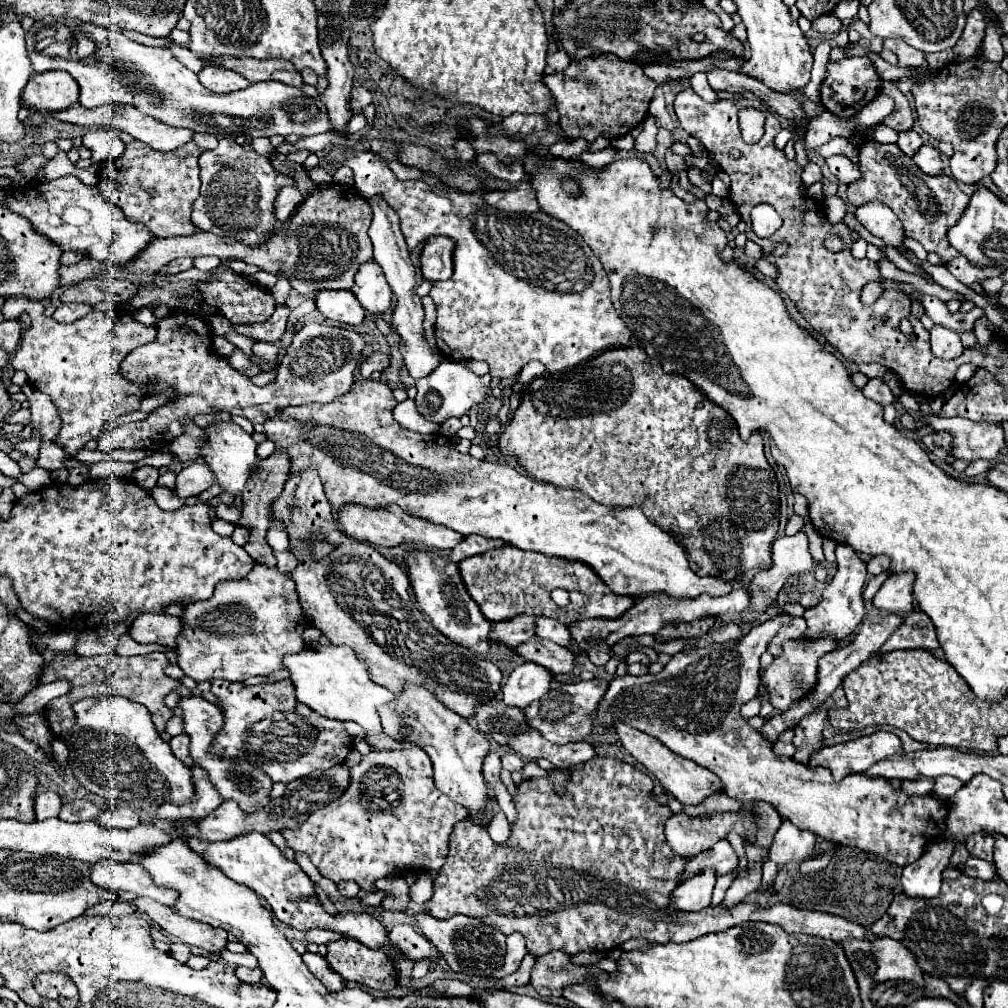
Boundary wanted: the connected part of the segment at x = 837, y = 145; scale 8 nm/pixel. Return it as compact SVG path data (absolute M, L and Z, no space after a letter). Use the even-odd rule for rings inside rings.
M836 137L836 139L832 139L830 143L822 145L822 147L818 149L818 153L820 153L822 157L846 155L846 157L852 159L852 163L858 163L858 149L856 149L848 139L844 139L844 137Z

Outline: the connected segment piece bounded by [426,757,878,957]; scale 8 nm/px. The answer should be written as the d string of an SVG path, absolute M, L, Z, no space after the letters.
M594 757L570 769L566 789L566 795L560 797L554 793L552 783L546 777L522 781L514 795L518 817L516 823L510 825L508 841L502 845L490 839L482 823L472 819L456 823L450 835L450 853L434 879L434 895L426 901L428 915L436 919L468 915L484 919L484 923L496 927L504 935L520 931L528 939L528 953L534 957L542 957L554 949L564 951L566 955L578 955L582 951L606 953L636 937L652 939L652 943L684 943L708 933L724 931L744 921L776 923L788 933L818 935L836 943L842 943L842 939L878 939L878 935L870 933L870 929L850 923L838 915L804 911L790 905L760 909L738 903L732 909L706 907L700 913L676 911L670 907L670 893L676 887L686 857L676 855L664 837L664 823L672 811L646 799L646 793L652 791L652 779L638 767L620 759Z

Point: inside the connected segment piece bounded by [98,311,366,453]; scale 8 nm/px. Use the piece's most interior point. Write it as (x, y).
(181, 358)

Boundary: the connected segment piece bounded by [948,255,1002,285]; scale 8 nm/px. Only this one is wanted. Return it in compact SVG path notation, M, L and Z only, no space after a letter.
M962 255L948 263L948 271L964 285L980 285L986 279L1002 275L1000 267L972 267L972 263L968 263L968 259L964 259Z

